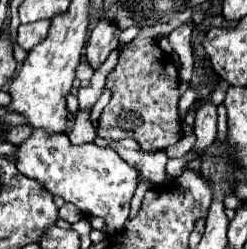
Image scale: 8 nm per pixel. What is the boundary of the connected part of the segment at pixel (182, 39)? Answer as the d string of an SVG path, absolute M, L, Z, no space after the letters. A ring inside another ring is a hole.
M180 25L178 29L174 29L168 35L170 47L178 53L180 57L180 81L188 83L192 77L192 65L194 65L194 57L192 57L192 47L190 47L190 35L192 35L192 27L190 25Z

